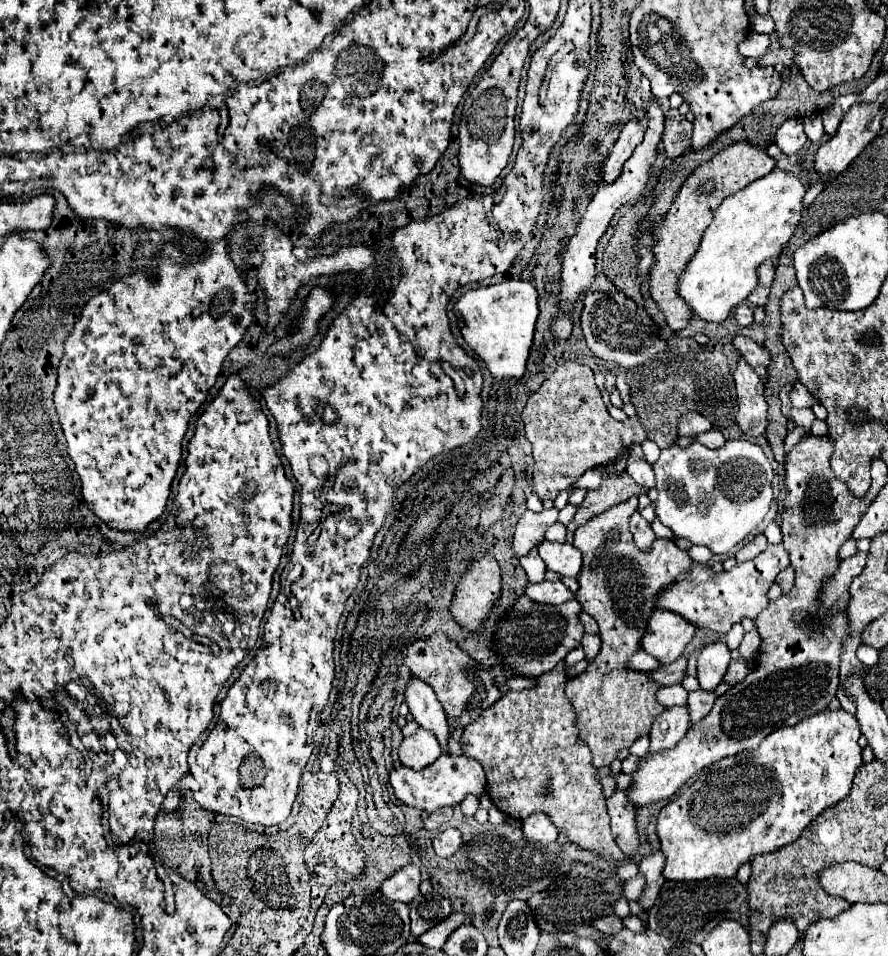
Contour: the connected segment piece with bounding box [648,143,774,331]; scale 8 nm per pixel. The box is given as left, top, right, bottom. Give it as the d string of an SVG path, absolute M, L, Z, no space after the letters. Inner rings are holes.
M736 143L728 145L728 149L722 149L716 153L712 159L708 159L704 165L696 167L680 187L670 211L666 217L656 223L650 231L656 237L656 243L652 245L654 253L654 265L650 267L650 295L664 313L664 319L672 331L680 331L686 327L690 319L688 305L678 297L676 293L676 281L682 275L684 267L696 253L704 229L710 225L714 211L720 207L720 203L728 197L734 195L736 191L744 189L752 181L768 175L774 169L774 159L770 159L764 149L748 145L748 143Z

